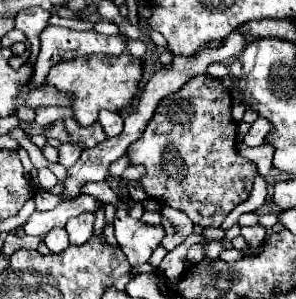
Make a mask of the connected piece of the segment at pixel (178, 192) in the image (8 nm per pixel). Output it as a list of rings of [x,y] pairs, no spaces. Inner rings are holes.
[[[208,74],[194,76],[182,90],[168,96],[152,120],[148,122],[142,138],[130,146],[128,156],[130,164],[146,166],[146,176],[140,180],[140,186],[148,192],[150,198],[178,208],[198,226],[220,228],[224,218],[234,210],[240,202],[244,202],[252,190],[258,168],[254,162],[242,158],[236,150],[236,122],[230,114],[232,110],[232,92],[218,80]]]

